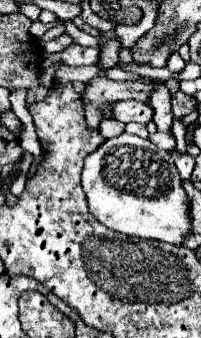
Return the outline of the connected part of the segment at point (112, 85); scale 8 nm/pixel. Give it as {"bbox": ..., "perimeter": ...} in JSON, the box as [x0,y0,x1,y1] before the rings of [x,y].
{"bbox":[84,74,156,128],"perimeter":[[[98,74],[90,82],[86,82],[84,88],[84,110],[86,110],[86,124],[88,128],[98,128],[104,114],[100,114],[100,106],[104,102],[120,102],[120,100],[140,100],[146,102],[150,98],[150,92],[154,90],[156,82],[154,80],[144,80],[144,82],[116,82],[108,78],[106,74]]]}

